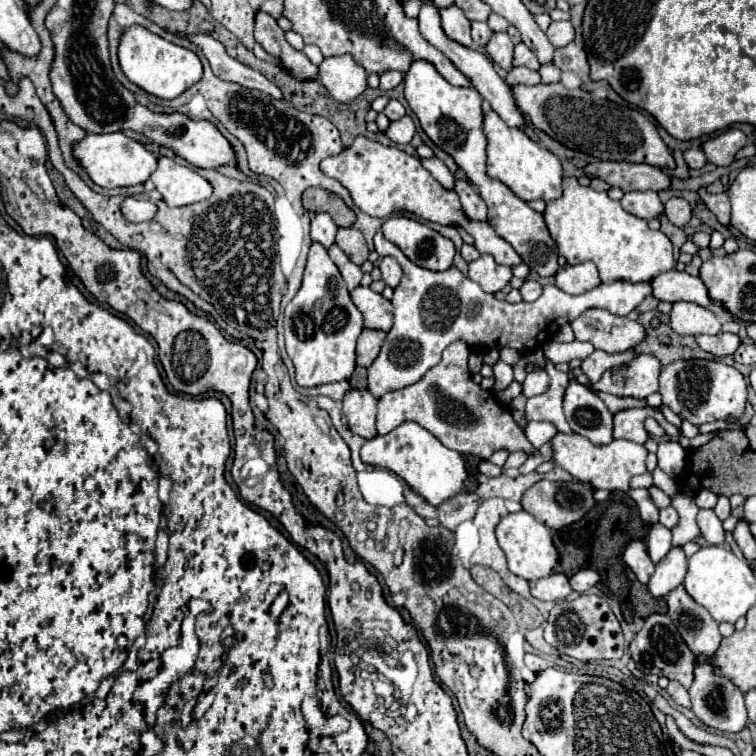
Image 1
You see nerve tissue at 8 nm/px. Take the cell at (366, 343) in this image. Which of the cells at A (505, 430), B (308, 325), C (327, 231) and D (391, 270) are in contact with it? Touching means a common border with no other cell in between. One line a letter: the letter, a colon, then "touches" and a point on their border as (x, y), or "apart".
A: apart
B: touches (355, 346)
C: apart
D: apart

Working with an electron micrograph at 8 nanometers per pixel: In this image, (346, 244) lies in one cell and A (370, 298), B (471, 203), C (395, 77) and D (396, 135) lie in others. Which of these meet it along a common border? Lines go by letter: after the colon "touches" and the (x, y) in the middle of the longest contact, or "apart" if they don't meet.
A: apart
B: apart
C: apart
D: apart

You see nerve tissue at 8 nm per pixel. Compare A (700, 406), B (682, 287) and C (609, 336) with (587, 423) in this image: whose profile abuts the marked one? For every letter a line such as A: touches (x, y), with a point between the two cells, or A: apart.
A: apart
B: apart
C: apart

